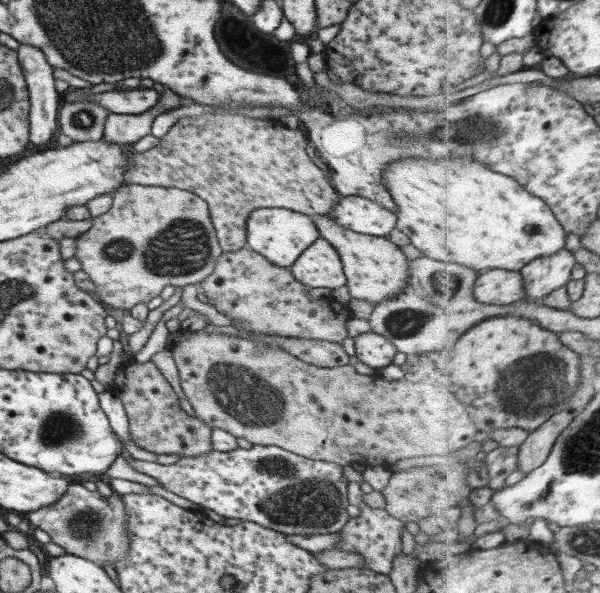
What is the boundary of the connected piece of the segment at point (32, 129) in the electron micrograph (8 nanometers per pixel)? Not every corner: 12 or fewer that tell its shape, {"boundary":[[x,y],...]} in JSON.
{"boundary":[[20,44],[29,142],[48,144],[63,96],[40,50]]}

